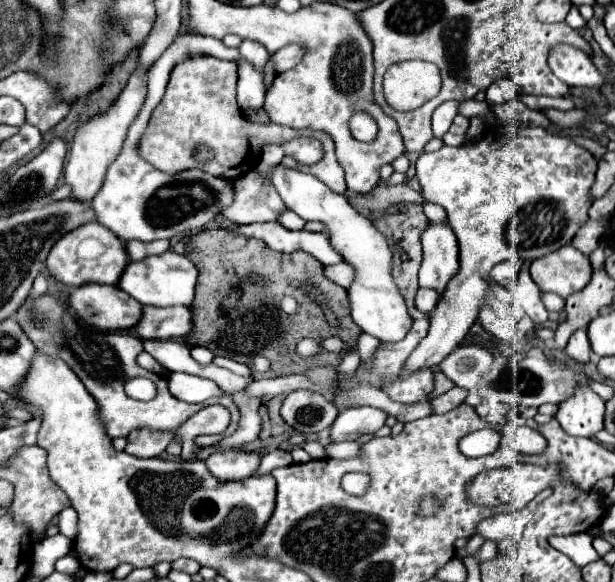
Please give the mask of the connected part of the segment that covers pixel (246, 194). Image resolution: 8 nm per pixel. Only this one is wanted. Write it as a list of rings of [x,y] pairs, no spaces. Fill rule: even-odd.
[[[250,171],[244,177],[234,181],[234,203],[222,207],[220,215],[232,223],[258,223],[258,221],[276,221],[276,215],[284,211],[276,189],[258,175],[258,171]]]

